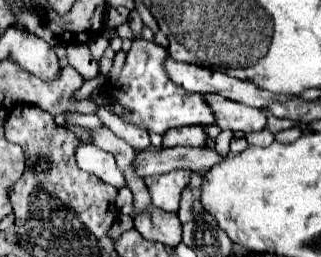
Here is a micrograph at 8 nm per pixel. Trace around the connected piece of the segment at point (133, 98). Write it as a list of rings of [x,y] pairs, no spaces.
[[[134,39],[132,49],[128,51],[126,63],[122,67],[120,79],[112,81],[112,99],[122,105],[124,113],[120,119],[126,123],[134,123],[138,127],[144,127],[148,131],[164,135],[172,127],[184,127],[184,125],[212,125],[214,117],[206,101],[198,93],[188,93],[182,87],[174,85],[168,75],[164,73],[164,55],[168,51],[152,41],[146,39]]]

